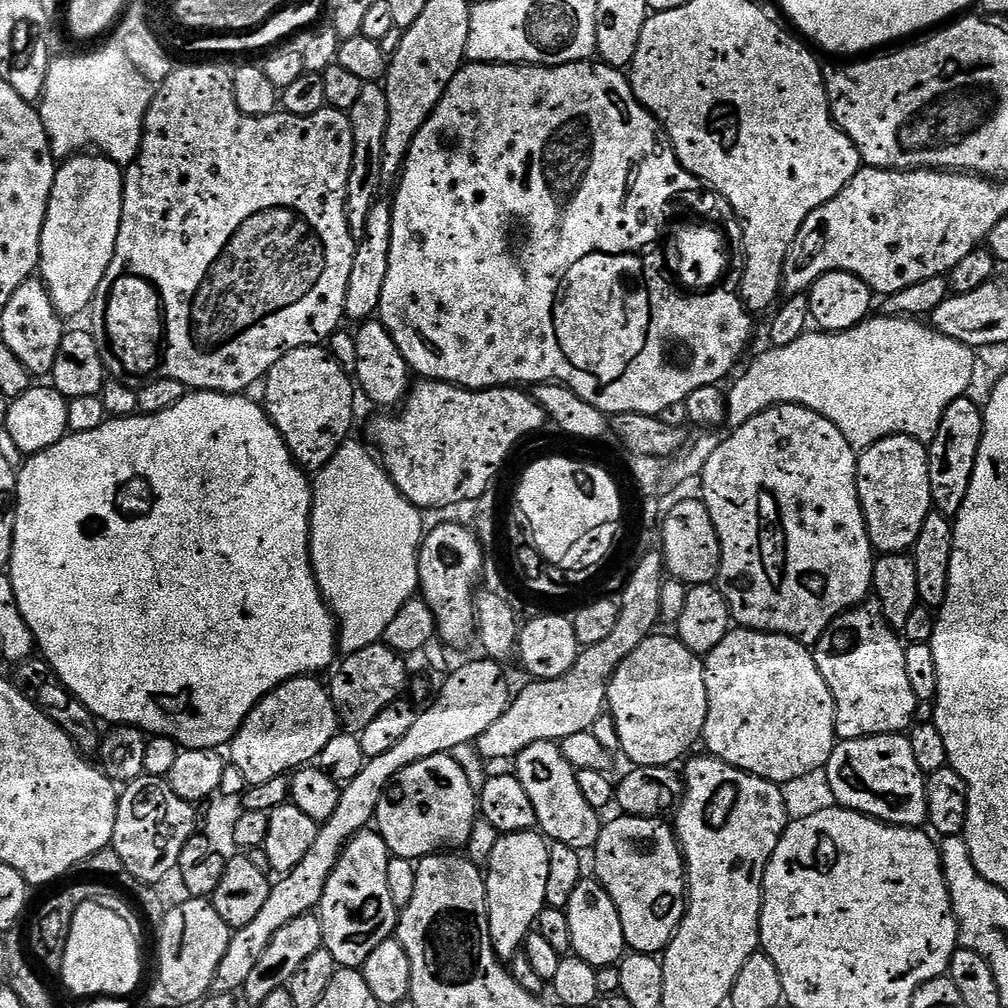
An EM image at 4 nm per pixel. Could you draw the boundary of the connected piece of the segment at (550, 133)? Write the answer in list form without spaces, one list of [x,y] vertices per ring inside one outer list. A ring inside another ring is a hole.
[[[468,62],[463,65],[457,75],[449,83],[444,96],[437,103],[432,116],[418,130],[409,148],[408,156],[404,160],[403,171],[398,176],[398,187],[396,200],[392,205],[392,241],[390,242],[390,271],[386,273],[386,286],[382,286],[382,302],[378,319],[386,326],[390,338],[394,338],[394,346],[402,354],[409,369],[416,372],[428,382],[439,382],[441,384],[454,384],[458,388],[469,390],[487,390],[490,388],[502,388],[505,386],[535,386],[538,384],[564,384],[578,398],[590,402],[598,411],[621,416],[622,414],[646,414],[647,416],[660,416],[670,406],[684,404],[694,390],[711,384],[719,385],[732,372],[732,367],[740,360],[748,339],[752,336],[753,313],[744,307],[743,300],[732,300],[732,292],[729,296],[704,296],[704,300],[684,300],[684,296],[676,296],[672,288],[668,288],[668,280],[662,280],[658,276],[650,276],[650,252],[660,252],[656,248],[656,204],[664,204],[668,196],[676,196],[675,191],[688,192],[688,188],[697,188],[702,181],[697,176],[691,176],[676,157],[676,151],[655,116],[648,109],[643,108],[632,93],[632,85],[629,77],[619,68],[611,68],[609,64],[599,62],[585,62],[582,64],[559,64],[556,68],[547,66],[521,66],[518,64],[477,64]]]

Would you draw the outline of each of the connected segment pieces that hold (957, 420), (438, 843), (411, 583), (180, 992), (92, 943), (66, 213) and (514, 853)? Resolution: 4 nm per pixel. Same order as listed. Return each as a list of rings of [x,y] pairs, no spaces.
[[[962,395],[954,402],[950,402],[950,406],[946,406],[946,414],[942,414],[942,426],[938,426],[938,434],[934,434],[934,438],[927,445],[932,507],[949,518],[956,517],[962,510],[962,502],[966,502],[970,478],[974,474],[984,433],[984,414],[981,405],[976,405],[968,399],[967,395]]]
[[[441,754],[406,766],[406,770],[399,772],[396,779],[389,782],[388,788],[378,802],[374,828],[386,842],[388,851],[393,857],[419,862],[425,856],[439,853],[441,850],[463,849],[477,823],[477,792],[471,788],[462,766],[454,760],[452,755]]]
[[[352,443],[343,444],[334,454],[334,458],[330,458],[330,462],[326,462],[326,466],[315,473],[312,485],[312,518],[310,521],[312,526],[312,568],[316,572],[316,581],[320,583],[320,592],[327,600],[338,625],[338,648],[344,654],[357,652],[371,644],[381,643],[386,626],[390,626],[394,614],[398,614],[398,610],[402,610],[402,606],[417,595],[420,586],[418,554],[420,553],[420,541],[423,540],[426,531],[426,523],[424,524],[423,518],[420,517],[423,516],[421,509],[412,505],[400,493],[398,486],[394,486],[394,482],[388,476],[388,471],[384,469],[384,465],[380,463],[379,459],[371,451],[368,453],[362,445]]]
[[[193,899],[165,911],[160,928],[160,974],[158,980],[166,986],[176,1006],[199,1005],[213,991],[215,975],[230,946],[233,929],[218,918],[218,910],[207,899]]]
[[[99,900],[82,902],[74,922],[70,922],[70,938],[66,938],[66,950],[59,979],[64,979],[64,988],[72,996],[128,996],[140,984],[144,964],[140,961],[140,940],[128,920],[120,912],[107,908],[107,903]]]
[[[77,154],[69,156],[57,167],[52,193],[48,199],[46,218],[40,239],[39,275],[48,287],[50,298],[61,317],[87,313],[96,298],[98,282],[114,258],[114,246],[118,242],[118,230],[122,222],[122,198],[124,197],[125,169],[103,154]]]
[[[534,830],[503,833],[497,837],[489,856],[485,873],[488,921],[496,958],[501,962],[511,962],[521,955],[530,933],[536,927],[538,914],[542,914],[546,907],[548,845],[547,839]]]

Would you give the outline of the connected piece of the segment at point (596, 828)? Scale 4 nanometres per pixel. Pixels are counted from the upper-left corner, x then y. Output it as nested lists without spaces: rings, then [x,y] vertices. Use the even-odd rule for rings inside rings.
[[[546,740],[530,745],[514,760],[514,775],[522,782],[526,794],[530,794],[530,802],[534,802],[534,814],[539,831],[549,841],[565,844],[577,850],[595,849],[602,827],[601,813],[592,808],[582,798],[582,790],[578,790],[577,771],[566,762],[559,743]]]

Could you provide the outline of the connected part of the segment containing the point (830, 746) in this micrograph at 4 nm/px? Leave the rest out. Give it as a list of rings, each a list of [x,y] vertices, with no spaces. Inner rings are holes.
[[[733,627],[710,650],[704,660],[708,695],[708,717],[702,744],[707,755],[749,772],[772,784],[783,785],[802,778],[811,771],[827,769],[828,759],[836,749],[836,703],[826,678],[816,665],[816,657],[794,638],[774,632],[756,632],[753,628]]]

